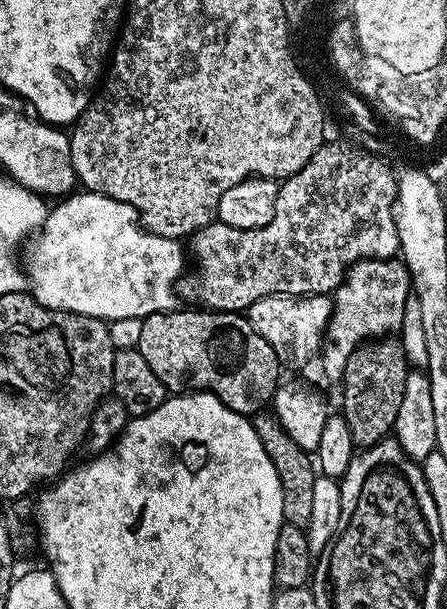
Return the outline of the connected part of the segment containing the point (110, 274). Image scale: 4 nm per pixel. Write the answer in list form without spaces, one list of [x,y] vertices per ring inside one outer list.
[[[82,190],[81,195],[78,193],[70,194],[68,197],[62,198],[61,203],[50,210],[49,216],[41,229],[36,232],[35,240],[29,247],[29,252],[23,258],[23,270],[27,276],[28,282],[31,284],[31,294],[37,302],[42,303],[44,307],[50,307],[56,311],[70,311],[76,315],[86,315],[87,317],[95,317],[96,319],[103,319],[112,321],[121,318],[139,318],[146,319],[148,315],[154,315],[160,311],[175,311],[178,310],[179,303],[177,303],[178,296],[175,294],[175,288],[178,286],[179,280],[182,278],[183,272],[186,270],[185,259],[187,263],[187,255],[181,252],[181,243],[163,237],[162,235],[155,235],[152,231],[145,230],[139,222],[139,216],[131,205],[127,205],[123,201],[115,201],[106,195],[100,195],[97,191]]]

